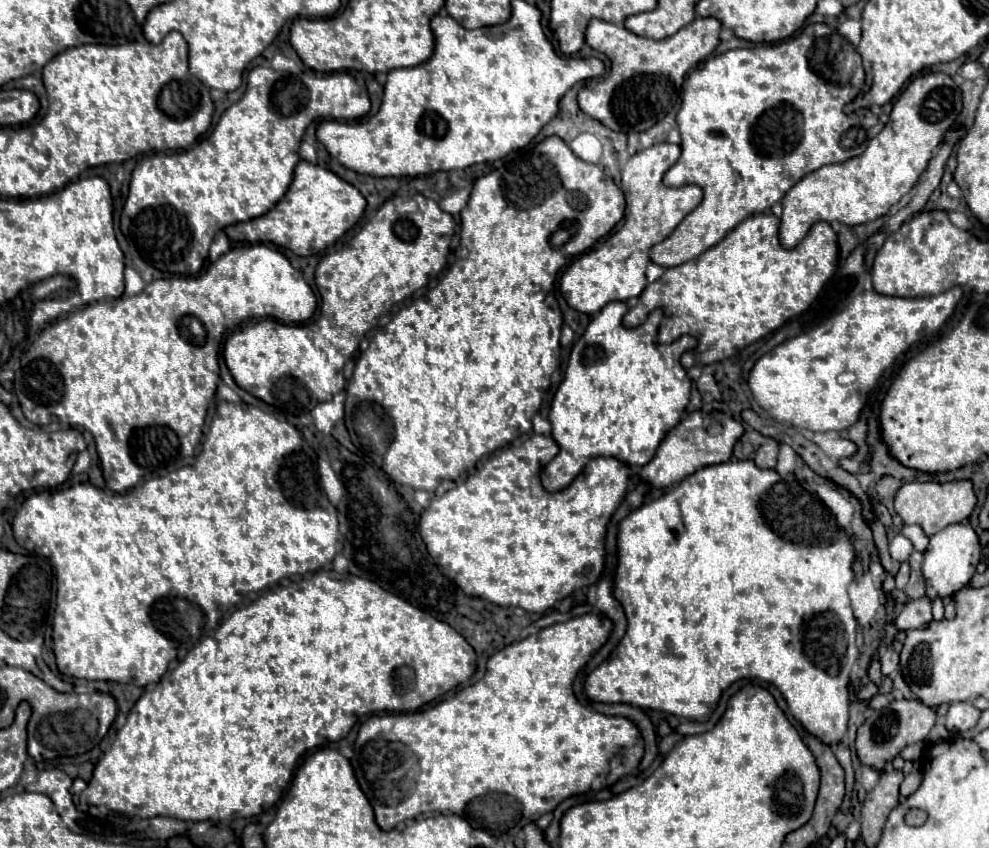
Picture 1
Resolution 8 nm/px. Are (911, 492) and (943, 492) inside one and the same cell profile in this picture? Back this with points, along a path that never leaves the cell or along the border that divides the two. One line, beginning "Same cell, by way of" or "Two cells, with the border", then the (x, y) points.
Same cell, by way of (927, 492)

